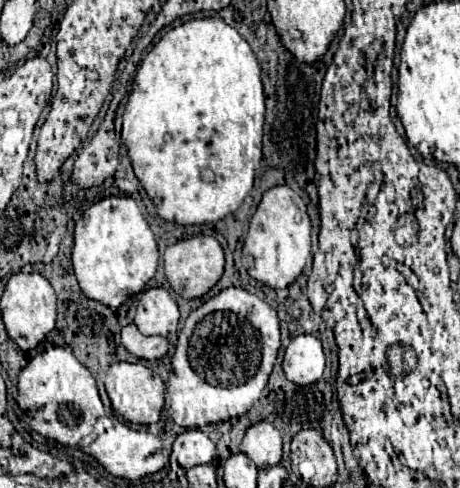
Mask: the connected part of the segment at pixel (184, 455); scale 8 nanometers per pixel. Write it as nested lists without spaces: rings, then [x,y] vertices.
[[[188,429],[176,437],[172,445],[172,455],[184,469],[190,469],[196,465],[212,463],[216,447],[200,429]]]

